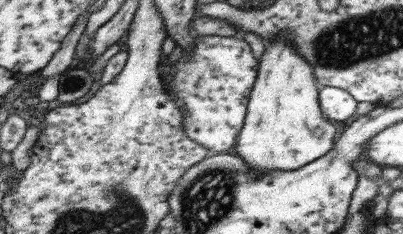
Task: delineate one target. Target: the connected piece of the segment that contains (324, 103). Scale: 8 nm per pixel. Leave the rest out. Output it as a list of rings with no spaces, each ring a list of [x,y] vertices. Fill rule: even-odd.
[[[319,87],[318,105],[326,119],[343,121],[355,113],[356,103],[351,95],[337,87]]]

